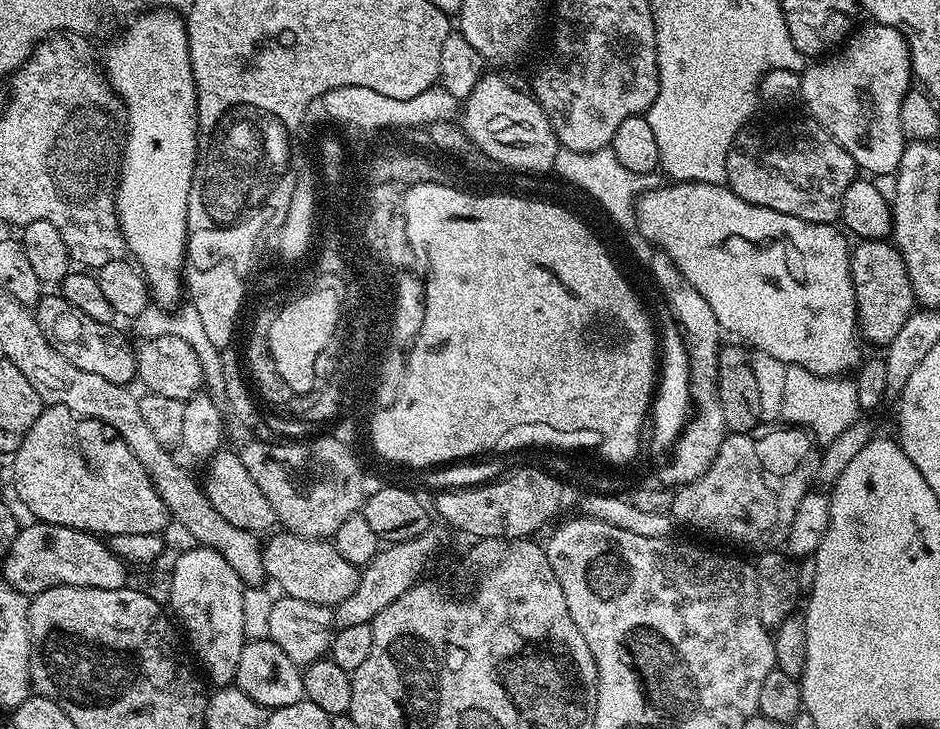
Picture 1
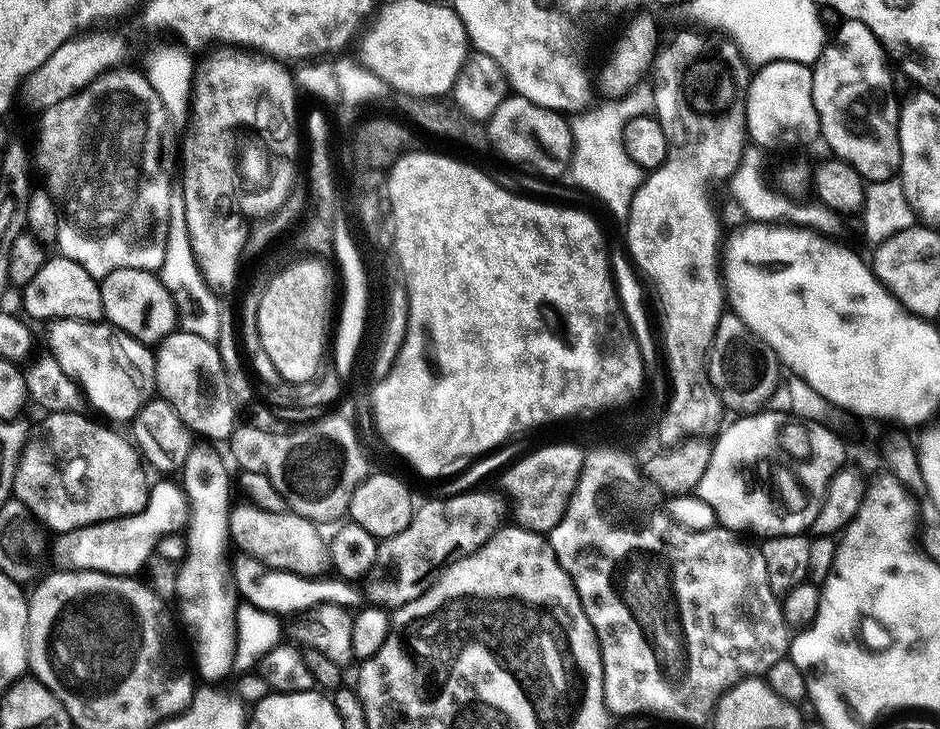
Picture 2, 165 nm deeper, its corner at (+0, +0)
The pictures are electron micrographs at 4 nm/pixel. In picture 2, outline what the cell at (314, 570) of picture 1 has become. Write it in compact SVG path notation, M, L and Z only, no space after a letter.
M247 502L237 503L228 513L228 535L245 556L252 556L267 568L293 572L298 576L320 578L329 571L328 540L312 521L289 512L271 512Z

